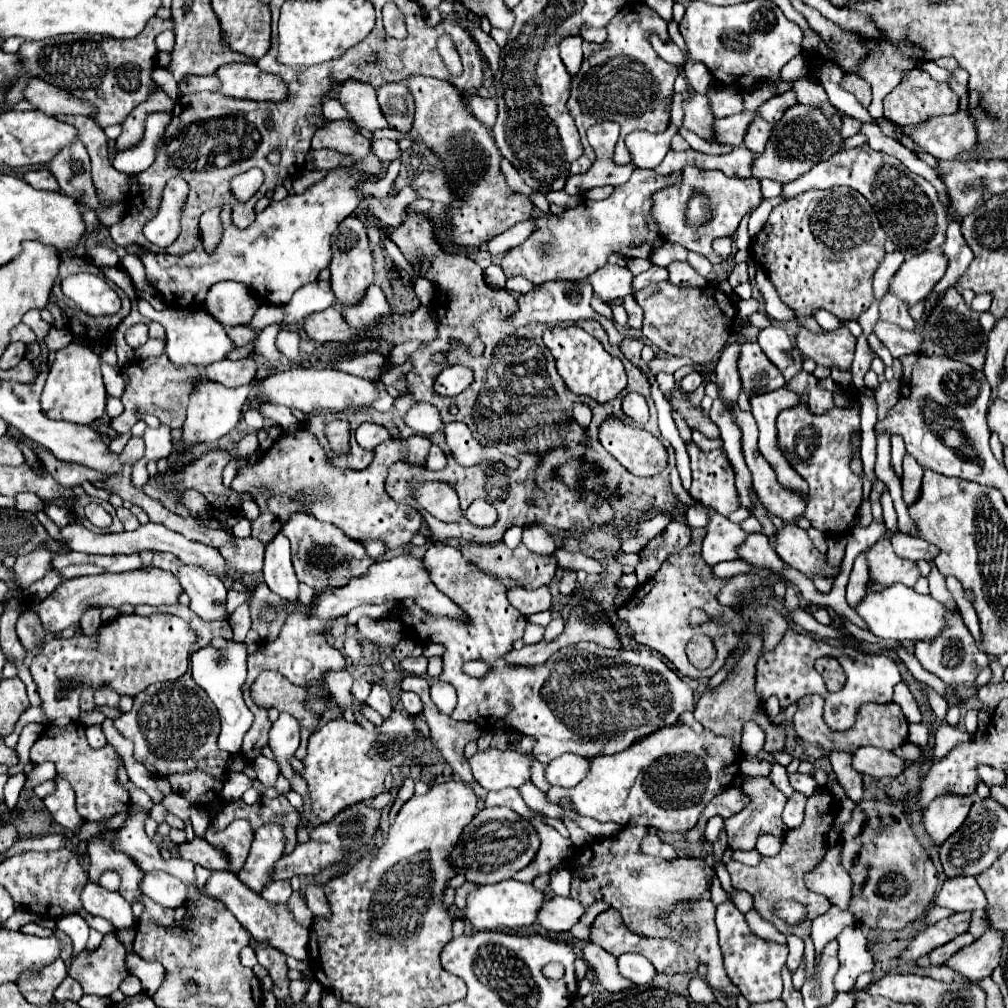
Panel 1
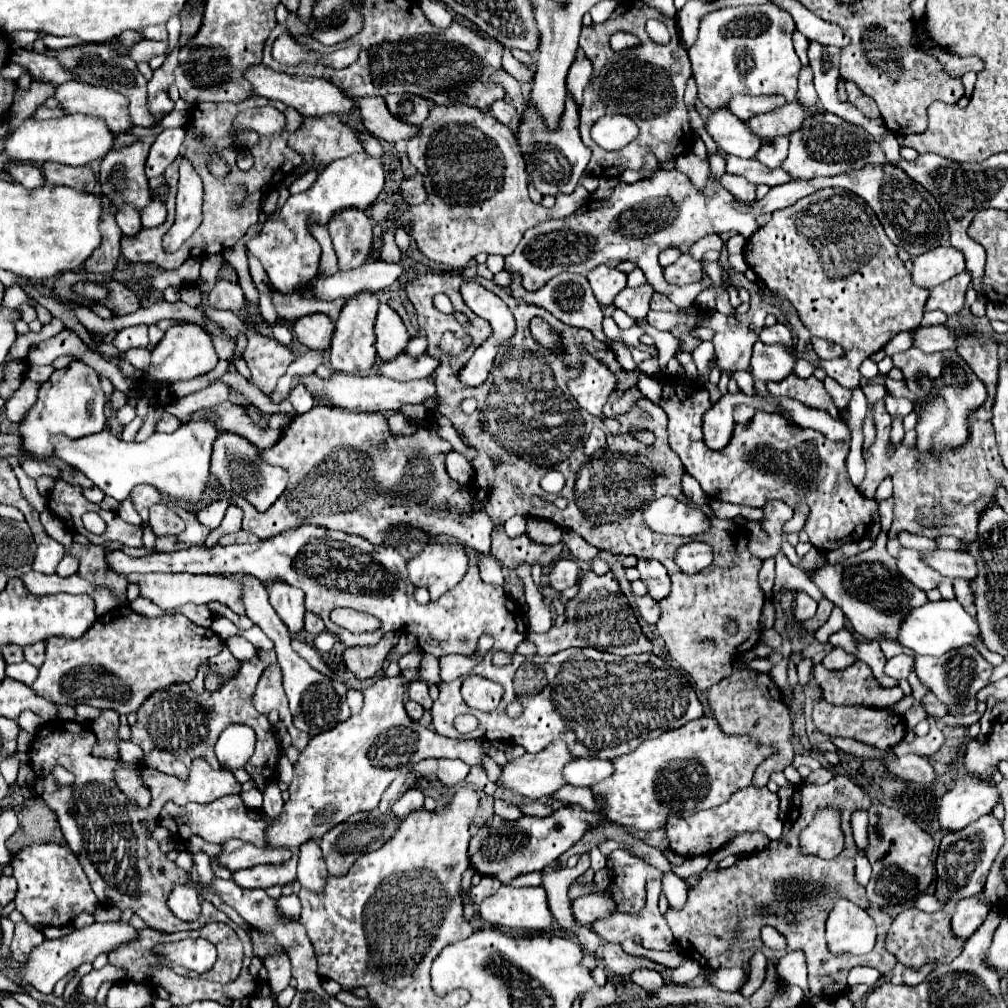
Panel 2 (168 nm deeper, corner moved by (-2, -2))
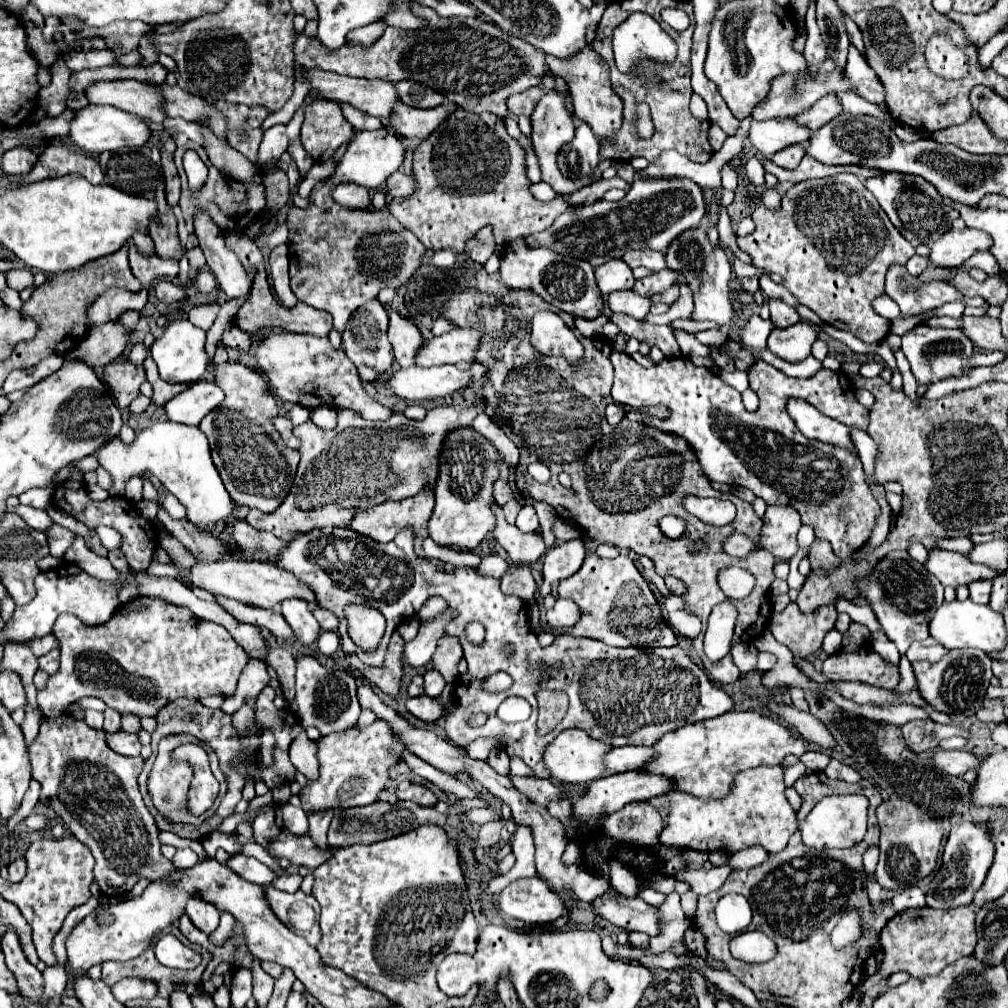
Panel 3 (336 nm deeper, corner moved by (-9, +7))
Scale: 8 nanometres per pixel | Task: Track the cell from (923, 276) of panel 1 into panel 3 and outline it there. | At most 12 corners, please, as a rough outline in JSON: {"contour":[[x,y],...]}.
{"contour":[[947,230],[933,246],[933,266],[959,266],[991,248],[981,230]]}

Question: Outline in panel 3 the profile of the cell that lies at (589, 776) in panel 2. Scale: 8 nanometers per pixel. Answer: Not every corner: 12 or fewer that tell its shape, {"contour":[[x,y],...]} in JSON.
{"contour":[[621,746],[603,764],[611,774],[639,770],[653,748]]}

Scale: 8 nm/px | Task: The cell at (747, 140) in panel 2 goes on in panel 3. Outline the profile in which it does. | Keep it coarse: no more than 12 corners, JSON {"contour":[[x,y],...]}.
{"contour":[[791,118],[751,120],[747,144],[767,154],[809,140]]}

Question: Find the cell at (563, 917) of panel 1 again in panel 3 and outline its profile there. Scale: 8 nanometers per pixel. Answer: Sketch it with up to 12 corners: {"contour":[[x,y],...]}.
{"contour":[[603,894],[591,902],[607,922],[655,936],[655,906],[639,896]]}

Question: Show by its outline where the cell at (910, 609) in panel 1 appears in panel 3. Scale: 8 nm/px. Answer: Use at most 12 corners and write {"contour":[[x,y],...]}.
{"contour":[[943,602],[929,634],[945,648],[1005,648],[1001,614]]}

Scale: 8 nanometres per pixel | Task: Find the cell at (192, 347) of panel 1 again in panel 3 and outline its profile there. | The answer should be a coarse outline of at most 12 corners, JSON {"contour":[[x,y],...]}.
{"contour":[[173,320],[151,346],[165,382],[195,382],[211,366],[205,330]]}

